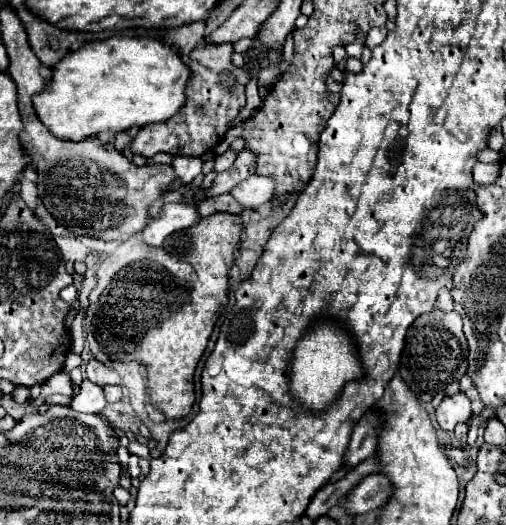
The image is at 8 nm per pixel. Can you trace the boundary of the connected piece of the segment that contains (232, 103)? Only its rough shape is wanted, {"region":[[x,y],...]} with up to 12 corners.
{"region":[[232,45],[196,47],[184,107],[130,151],[200,157],[244,107]]}

